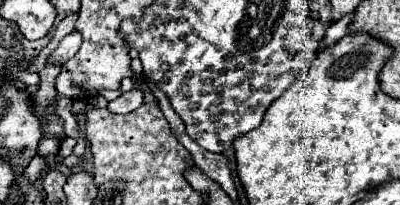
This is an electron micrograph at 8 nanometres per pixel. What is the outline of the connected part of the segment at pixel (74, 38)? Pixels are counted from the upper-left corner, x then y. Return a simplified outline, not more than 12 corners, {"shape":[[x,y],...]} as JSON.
{"shape":[[78,31],[66,35],[48,63],[64,65],[80,49]]}

